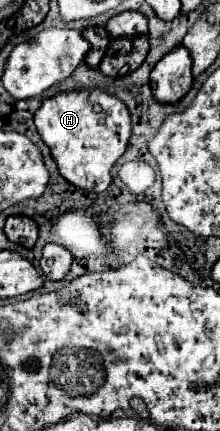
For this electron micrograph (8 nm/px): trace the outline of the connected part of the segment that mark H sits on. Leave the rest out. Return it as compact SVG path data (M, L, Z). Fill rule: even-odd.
M61 91L45 99L35 111L35 127L51 149L59 173L79 189L101 193L111 185L111 167L127 149L131 115L125 103L107 91Z

